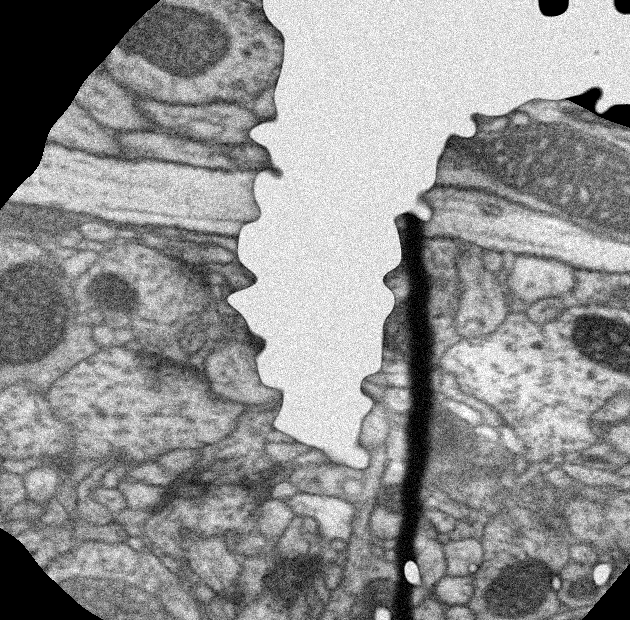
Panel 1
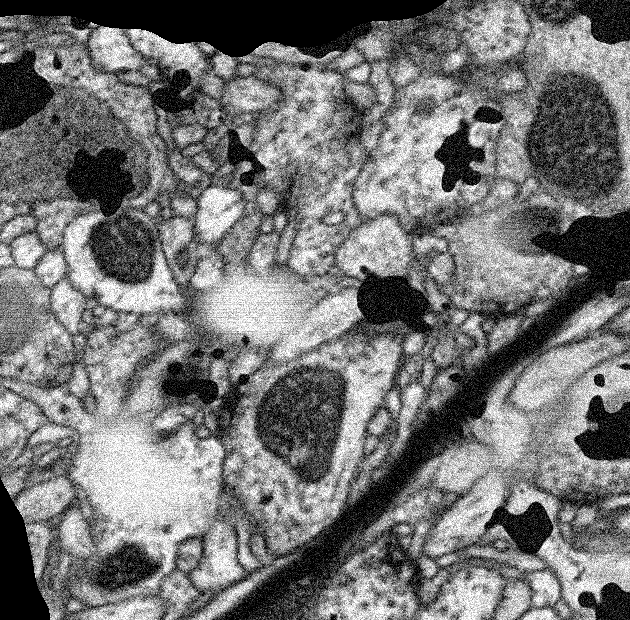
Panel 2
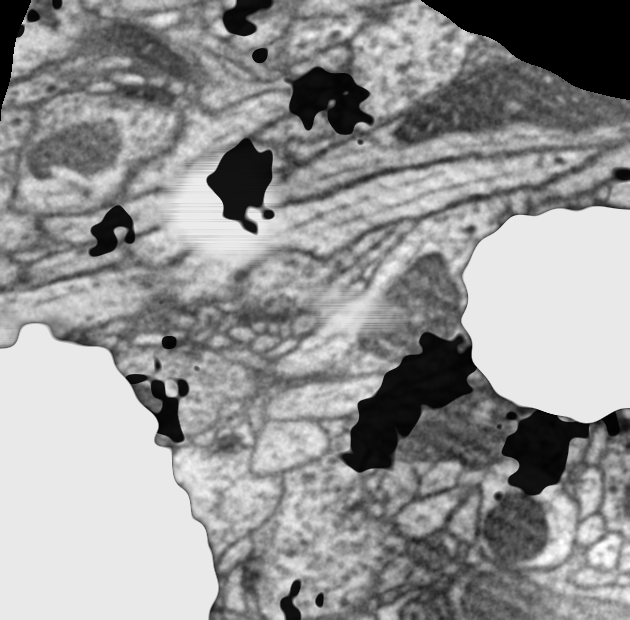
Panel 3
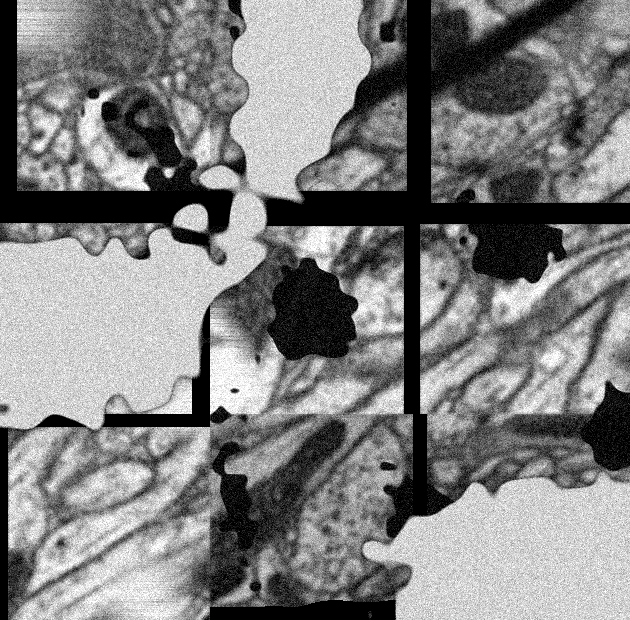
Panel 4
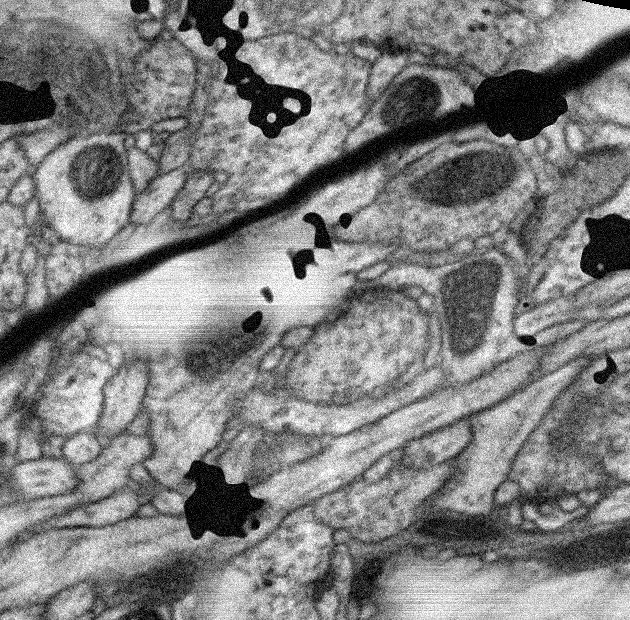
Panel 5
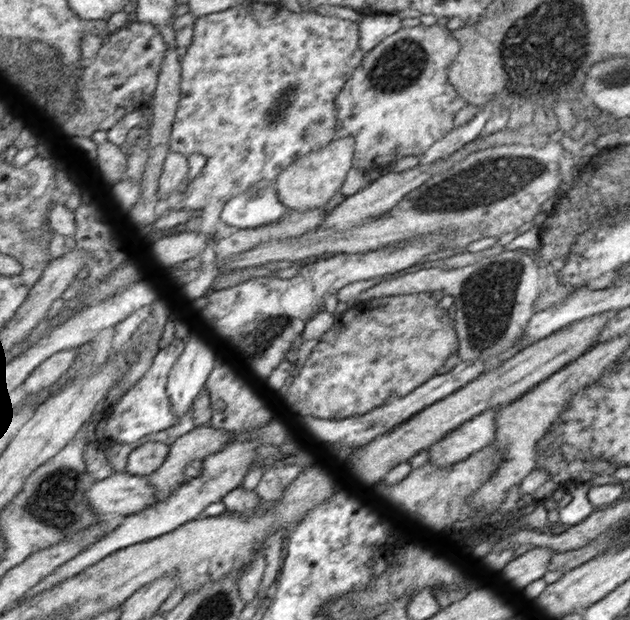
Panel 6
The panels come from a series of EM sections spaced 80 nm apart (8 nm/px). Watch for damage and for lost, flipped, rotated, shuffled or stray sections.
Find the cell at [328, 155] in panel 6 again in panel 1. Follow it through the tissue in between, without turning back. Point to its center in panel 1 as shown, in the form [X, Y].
[240, 372]

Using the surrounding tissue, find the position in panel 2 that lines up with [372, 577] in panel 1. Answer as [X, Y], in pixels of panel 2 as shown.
[148, 190]

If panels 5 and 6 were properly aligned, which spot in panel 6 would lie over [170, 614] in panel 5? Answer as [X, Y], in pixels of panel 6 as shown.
[234, 605]

